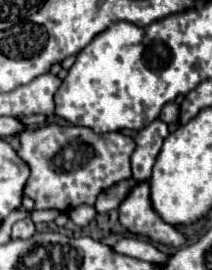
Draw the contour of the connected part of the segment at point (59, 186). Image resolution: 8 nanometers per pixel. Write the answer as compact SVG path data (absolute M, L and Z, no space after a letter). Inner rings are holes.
M49 122L35 130L23 130L19 134L19 140L19 156L31 168L25 196L35 200L35 210L69 212L71 208L81 204L93 206L103 190L131 178L131 154L135 152L135 140L121 132L95 134L91 128L85 126L63 126L57 122Z

